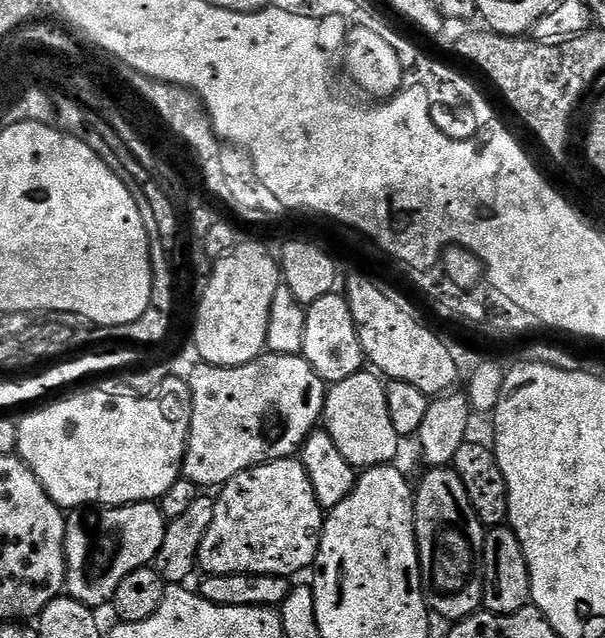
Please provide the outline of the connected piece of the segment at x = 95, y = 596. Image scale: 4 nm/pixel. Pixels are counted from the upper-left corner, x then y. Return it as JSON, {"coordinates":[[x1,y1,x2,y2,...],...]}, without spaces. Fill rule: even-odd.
{"coordinates":[[132,502,130,506,108,508,78,508,65,519,65,590,68,597,79,600,85,606,108,607,115,592,131,572,150,565,156,559,163,544,167,519,161,514,157,502]]}

